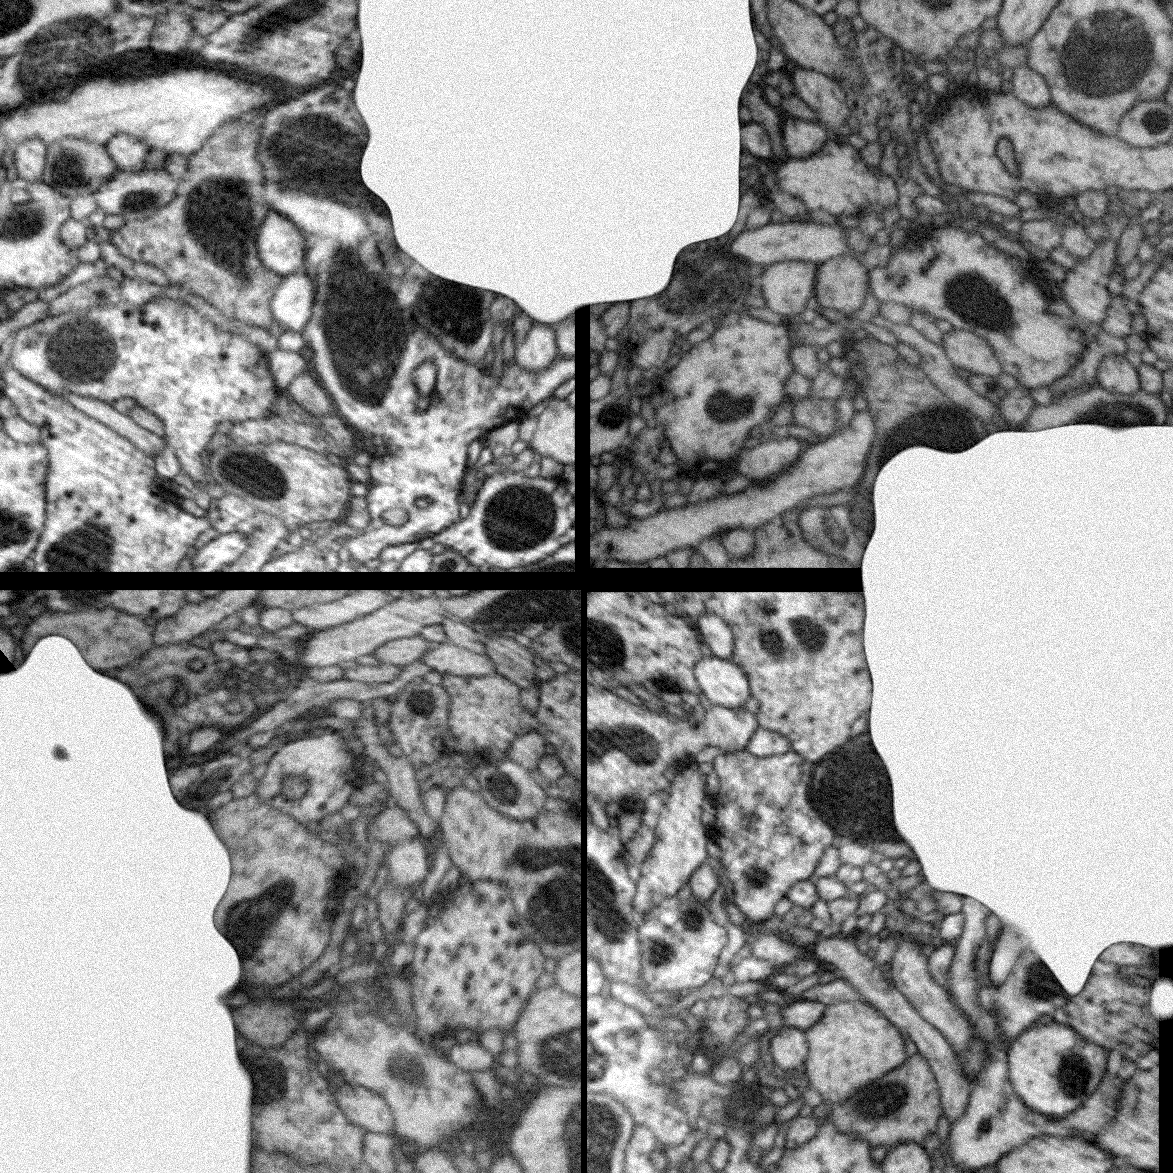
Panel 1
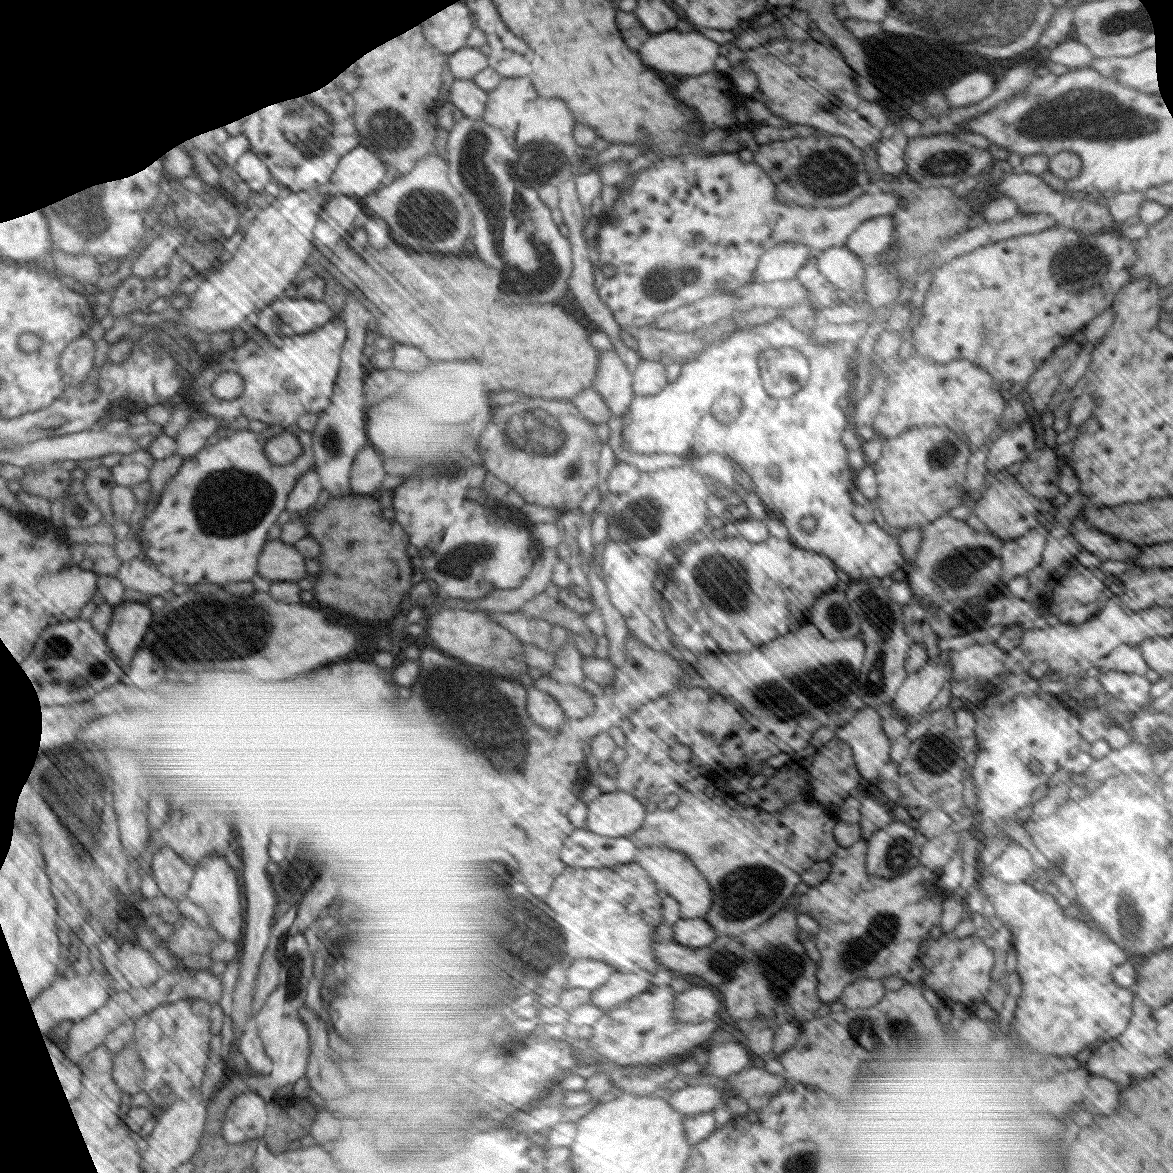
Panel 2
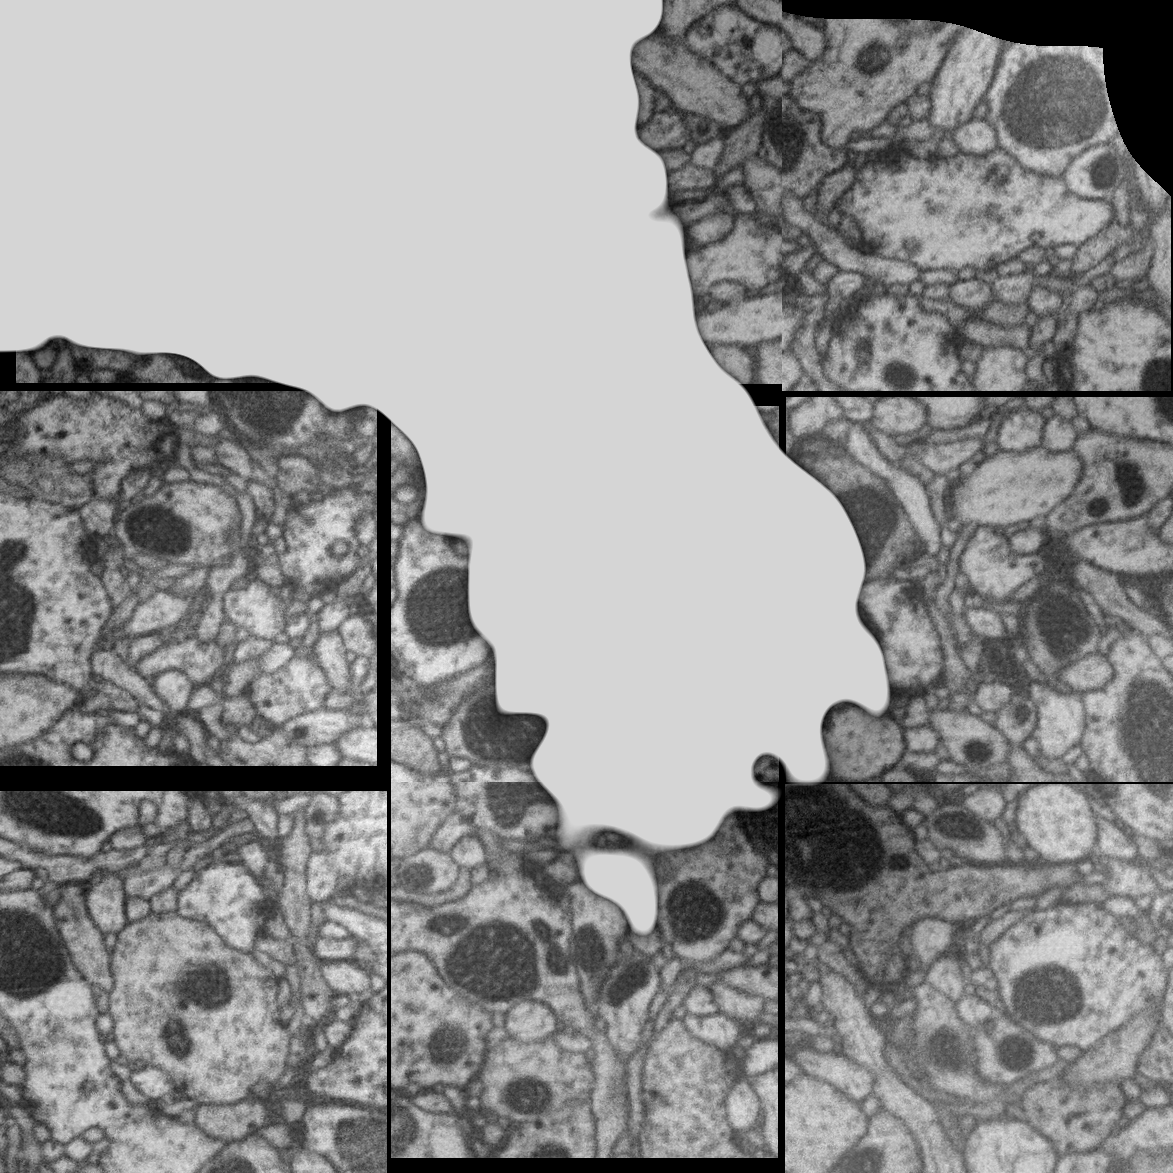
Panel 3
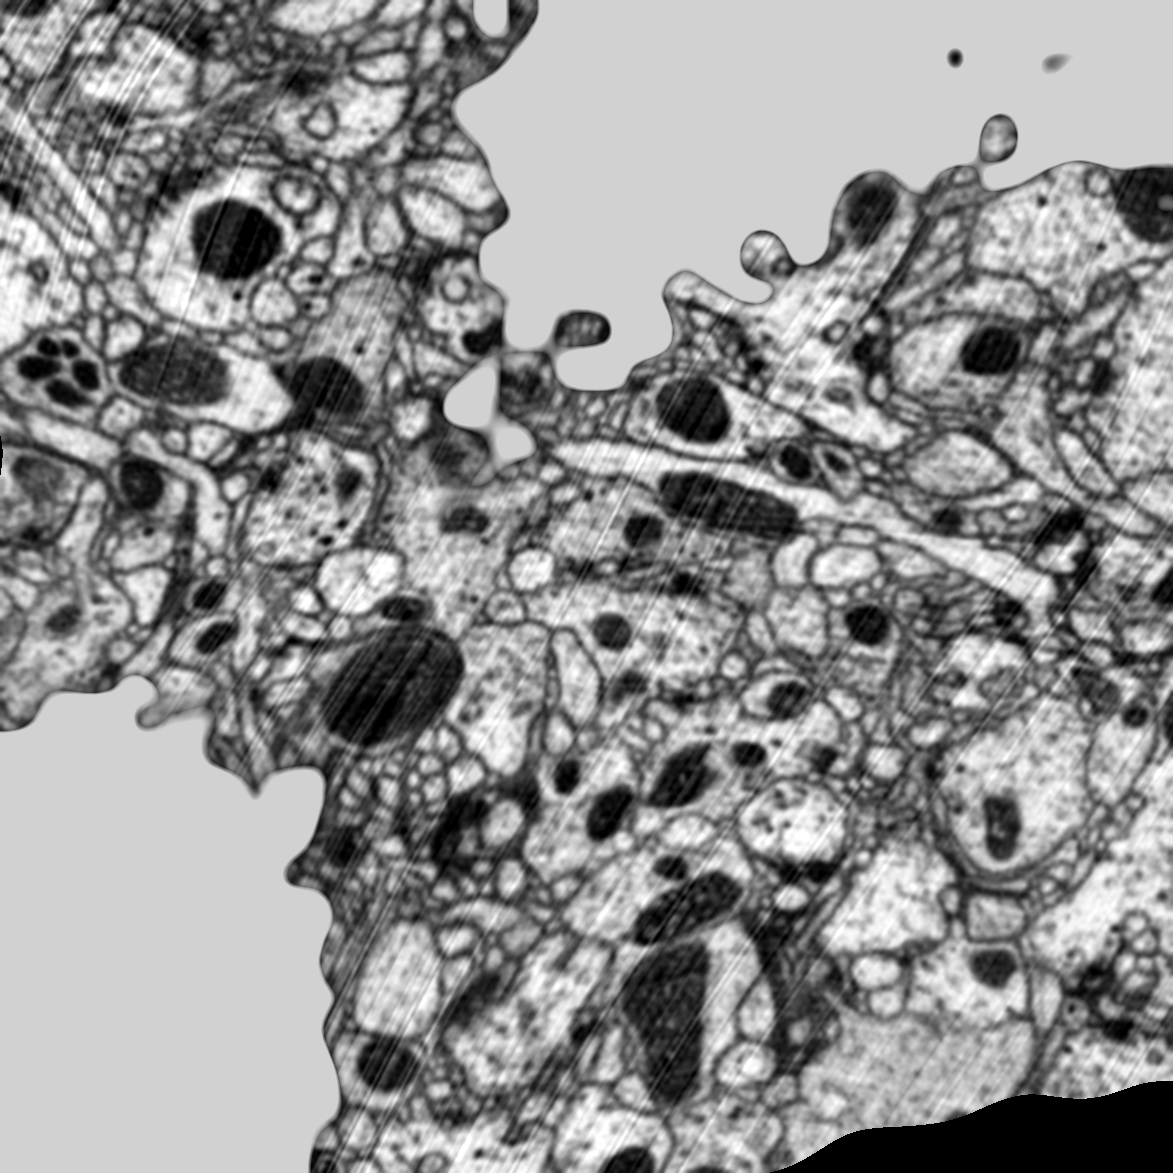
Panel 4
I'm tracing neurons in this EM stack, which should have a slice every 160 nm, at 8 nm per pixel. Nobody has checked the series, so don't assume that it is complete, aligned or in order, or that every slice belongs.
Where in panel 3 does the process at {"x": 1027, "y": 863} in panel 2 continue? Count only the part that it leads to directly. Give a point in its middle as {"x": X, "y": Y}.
{"x": 343, "y": 977}

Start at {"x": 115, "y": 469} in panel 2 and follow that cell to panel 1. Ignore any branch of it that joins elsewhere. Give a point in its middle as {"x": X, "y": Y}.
{"x": 1046, "y": 235}

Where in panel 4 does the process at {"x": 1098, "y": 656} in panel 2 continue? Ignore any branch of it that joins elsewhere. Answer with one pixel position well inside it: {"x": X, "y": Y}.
{"x": 745, "y": 502}

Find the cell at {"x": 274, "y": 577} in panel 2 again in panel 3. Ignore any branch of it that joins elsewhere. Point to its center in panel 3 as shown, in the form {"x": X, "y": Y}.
{"x": 894, "y": 416}

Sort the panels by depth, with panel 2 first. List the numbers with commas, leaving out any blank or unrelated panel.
2, 4, 1, 3

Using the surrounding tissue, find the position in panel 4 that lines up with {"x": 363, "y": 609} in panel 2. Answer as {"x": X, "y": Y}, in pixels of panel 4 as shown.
{"x": 357, "y": 380}

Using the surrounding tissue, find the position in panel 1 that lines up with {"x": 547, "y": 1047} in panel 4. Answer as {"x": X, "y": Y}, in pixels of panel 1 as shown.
{"x": 693, "y": 1143}

